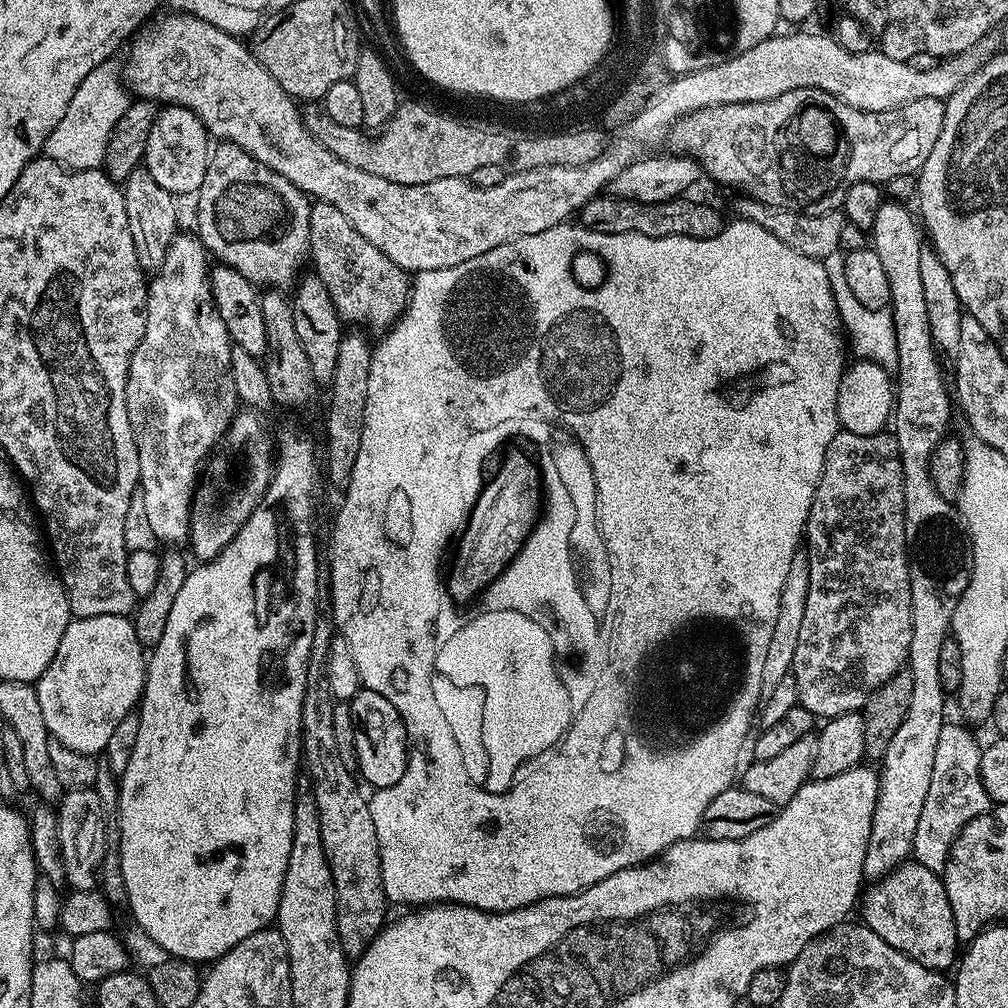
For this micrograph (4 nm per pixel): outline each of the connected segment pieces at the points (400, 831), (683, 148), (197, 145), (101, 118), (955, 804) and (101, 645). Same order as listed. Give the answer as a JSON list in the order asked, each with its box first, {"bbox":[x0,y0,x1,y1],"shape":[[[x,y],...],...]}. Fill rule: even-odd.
[{"bbox":[326,218,846,912],"shape":[[[733,218],[733,219],[734,219],[734,220],[732,220],[732,219],[729,219],[729,220],[728,220],[728,221],[727,221],[727,223],[725,223],[725,225],[724,225],[724,229],[723,229],[723,230],[722,230],[722,231],[720,231],[720,233],[719,233],[719,234],[717,234],[717,236],[714,236],[714,237],[712,237],[712,238],[706,238],[706,239],[705,239],[705,240],[699,240],[699,239],[698,239],[698,238],[690,238],[690,237],[689,237],[689,236],[671,236],[671,237],[670,237],[670,238],[646,238],[646,237],[645,237],[645,236],[631,236],[631,235],[630,235],[630,234],[602,234],[602,233],[601,233],[601,232],[595,232],[595,231],[594,231],[594,230],[590,230],[590,229],[589,229],[589,228],[582,228],[582,227],[580,227],[580,225],[579,225],[579,223],[576,223],[576,222],[565,222],[565,223],[562,223],[562,224],[559,224],[559,225],[558,225],[558,226],[554,226],[554,227],[553,227],[553,228],[551,228],[551,229],[550,229],[550,230],[542,230],[542,234],[526,234],[526,238],[518,238],[518,239],[517,239],[517,240],[515,240],[515,241],[514,241],[514,242],[506,242],[506,246],[494,246],[494,250],[486,250],[486,254],[478,254],[478,258],[470,258],[470,262],[458,262],[458,266],[450,266],[450,267],[449,267],[449,268],[447,268],[447,269],[446,269],[446,270],[426,270],[426,271],[425,271],[425,272],[417,272],[417,273],[415,273],[415,276],[414,276],[414,279],[413,279],[413,280],[412,280],[412,281],[411,281],[411,284],[410,284],[410,291],[409,291],[409,294],[408,294],[408,303],[407,303],[407,305],[406,305],[406,307],[405,307],[405,309],[404,309],[404,311],[403,311],[403,312],[401,312],[401,313],[400,313],[400,315],[399,315],[399,317],[398,317],[398,319],[397,319],[397,321],[396,321],[396,323],[395,323],[395,324],[393,324],[393,325],[392,325],[392,327],[391,327],[391,328],[389,328],[389,329],[387,329],[387,331],[385,331],[385,332],[384,332],[384,333],[383,333],[383,335],[381,335],[381,336],[380,336],[380,337],[379,337],[379,340],[380,340],[380,339],[381,339],[381,340],[380,340],[380,345],[379,345],[379,344],[378,344],[378,343],[377,343],[377,344],[376,344],[376,345],[375,345],[375,348],[374,348],[374,351],[373,351],[373,353],[372,353],[372,361],[371,361],[371,362],[370,362],[370,383],[369,383],[369,384],[368,384],[368,385],[367,385],[367,386],[366,386],[366,414],[365,414],[365,415],[364,415],[364,425],[363,425],[363,426],[362,426],[362,446],[361,446],[361,447],[360,447],[360,449],[359,449],[359,450],[358,450],[358,458],[354,458],[354,470],[353,470],[353,471],[352,471],[352,473],[351,473],[351,474],[350,474],[350,478],[349,478],[349,479],[348,479],[348,486],[347,486],[347,488],[345,488],[345,489],[343,489],[343,492],[342,492],[342,496],[344,496],[344,501],[342,501],[342,502],[341,502],[341,504],[340,504],[340,517],[338,517],[338,518],[337,518],[337,520],[336,520],[336,521],[334,521],[334,522],[333,522],[333,524],[332,524],[332,557],[330,557],[330,558],[329,558],[329,560],[328,560],[328,564],[327,564],[327,560],[326,560],[326,576],[327,576],[327,579],[328,579],[328,576],[329,576],[329,578],[330,578],[330,579],[332,579],[332,613],[330,613],[330,616],[331,616],[331,619],[332,619],[332,620],[333,620],[333,621],[334,621],[334,624],[335,624],[335,627],[336,627],[336,628],[337,628],[337,629],[338,629],[338,632],[339,632],[339,635],[342,635],[342,636],[344,636],[344,637],[345,637],[345,638],[346,638],[346,642],[347,642],[347,643],[348,643],[348,645],[349,645],[349,646],[350,646],[350,654],[354,654],[354,666],[358,666],[358,674],[359,674],[359,675],[360,675],[360,682],[361,682],[361,685],[363,685],[363,687],[366,687],[366,688],[369,688],[369,689],[370,689],[370,690],[374,690],[374,691],[375,691],[375,692],[377,692],[377,693],[378,693],[378,694],[382,694],[382,698],[386,698],[386,699],[388,699],[388,700],[389,700],[389,701],[390,701],[390,702],[391,702],[391,704],[392,704],[392,705],[393,705],[393,706],[394,706],[394,710],[398,710],[398,714],[402,714],[402,722],[403,722],[403,723],[404,723],[404,725],[405,725],[405,726],[406,726],[406,734],[407,734],[407,735],[408,735],[408,769],[407,769],[407,770],[406,770],[406,774],[402,774],[402,778],[398,778],[398,782],[394,782],[394,786],[386,786],[386,787],[385,787],[385,788],[380,788],[380,789],[377,789],[377,790],[376,790],[376,791],[375,791],[375,792],[374,792],[374,793],[373,793],[373,794],[372,794],[372,795],[371,795],[371,798],[370,798],[370,801],[369,801],[369,803],[368,803],[368,804],[369,804],[369,806],[370,806],[370,816],[371,816],[371,817],[373,817],[373,818],[374,818],[374,830],[375,830],[375,831],[376,831],[376,833],[377,833],[377,834],[378,834],[378,835],[379,835],[379,836],[380,836],[380,865],[381,865],[381,866],[382,866],[382,886],[383,886],[383,887],[384,887],[384,894],[385,894],[385,896],[387,896],[387,897],[388,897],[388,899],[389,899],[389,901],[391,901],[391,903],[392,903],[392,904],[393,904],[393,905],[396,905],[396,904],[408,904],[408,905],[404,905],[404,906],[427,906],[427,905],[430,905],[430,904],[465,904],[465,905],[466,905],[466,906],[470,906],[470,907],[471,907],[471,908],[477,908],[477,909],[478,909],[478,910],[482,910],[482,911],[483,911],[483,912],[509,912],[509,911],[510,911],[510,910],[518,910],[518,909],[519,909],[519,908],[525,908],[525,907],[526,907],[526,906],[530,906],[530,905],[531,905],[531,904],[533,904],[533,903],[534,903],[534,902],[538,902],[538,901],[539,901],[539,900],[545,900],[545,899],[546,899],[546,898],[554,898],[554,897],[555,897],[555,896],[569,896],[569,895],[570,895],[570,894],[574,894],[574,893],[575,893],[575,892],[581,892],[581,891],[582,891],[582,890],[586,890],[586,889],[587,889],[587,888],[589,888],[589,887],[590,887],[590,886],[594,886],[594,885],[595,885],[595,884],[597,884],[597,883],[598,883],[598,882],[602,882],[602,878],[610,878],[610,874],[618,874],[618,870],[626,870],[626,869],[627,869],[627,868],[633,868],[633,867],[634,867],[634,866],[635,866],[635,865],[636,865],[636,864],[642,864],[642,863],[645,863],[645,862],[648,862],[648,861],[651,861],[651,860],[652,860],[652,859],[653,859],[653,858],[656,858],[656,857],[659,857],[659,855],[660,855],[660,853],[661,853],[661,852],[663,852],[663,851],[664,851],[664,849],[665,849],[665,848],[667,848],[667,847],[668,847],[668,845],[669,845],[669,844],[677,844],[677,842],[678,842],[678,841],[679,841],[679,840],[686,840],[686,839],[689,839],[689,838],[692,838],[692,837],[695,837],[695,836],[696,836],[696,835],[697,835],[697,833],[699,833],[699,832],[700,832],[700,831],[701,831],[701,828],[702,828],[702,825],[703,825],[703,823],[704,823],[704,815],[705,815],[705,814],[706,814],[706,806],[710,806],[710,802],[714,802],[714,798],[718,798],[718,794],[722,794],[722,790],[726,790],[726,789],[727,789],[727,788],[728,788],[728,787],[729,787],[729,786],[730,786],[730,785],[731,785],[731,784],[732,784],[732,783],[733,783],[733,780],[732,780],[732,768],[736,768],[736,767],[738,767],[738,768],[737,768],[737,769],[739,769],[739,768],[740,768],[740,767],[741,767],[741,764],[740,764],[740,747],[742,747],[742,746],[743,746],[743,744],[744,744],[744,735],[746,735],[746,734],[747,734],[747,732],[748,732],[748,727],[750,727],[750,726],[751,726],[751,724],[754,724],[754,719],[755,719],[755,718],[756,718],[756,717],[757,717],[757,714],[758,714],[758,709],[759,709],[759,708],[760,708],[760,707],[761,707],[761,704],[762,704],[762,697],[761,697],[761,694],[760,694],[760,687],[761,687],[761,686],[762,686],[762,665],[763,665],[763,664],[764,664],[764,663],[765,663],[765,662],[766,662],[766,649],[768,649],[768,647],[770,647],[770,638],[774,638],[774,621],[776,621],[776,620],[777,620],[777,619],[778,619],[778,598],[782,598],[782,585],[783,585],[783,584],[784,584],[784,583],[785,583],[785,582],[786,582],[786,574],[790,574],[790,562],[794,562],[794,554],[795,554],[795,553],[796,553],[796,552],[797,552],[797,550],[798,550],[798,549],[799,549],[799,548],[800,548],[800,547],[801,547],[801,544],[802,544],[802,537],[803,537],[803,536],[804,536],[804,525],[805,525],[805,524],[807,524],[807,523],[808,523],[808,515],[809,515],[809,514],[810,514],[810,506],[811,506],[811,505],[812,505],[812,503],[813,503],[813,502],[814,502],[814,494],[815,494],[815,493],[816,493],[816,491],[817,491],[817,490],[818,490],[818,482],[819,482],[819,481],[820,481],[820,479],[821,479],[821,478],[822,478],[822,470],[823,470],[823,469],[824,469],[824,463],[825,463],[825,462],[826,462],[826,450],[827,450],[827,449],[828,449],[828,447],[829,447],[829,446],[830,446],[830,442],[834,442],[834,434],[835,434],[835,433],[836,433],[836,432],[838,432],[838,431],[841,431],[841,426],[840,426],[840,419],[839,419],[839,418],[838,418],[838,386],[839,386],[839,385],[840,385],[840,383],[841,383],[841,382],[842,382],[842,374],[843,374],[843,373],[844,373],[844,370],[845,370],[845,367],[846,367],[846,359],[845,359],[845,360],[844,360],[844,348],[845,348],[845,352],[846,352],[846,333],[845,333],[845,330],[844,330],[844,325],[843,325],[843,324],[841,324],[841,322],[840,322],[840,311],[839,311],[839,310],[838,310],[838,306],[837,306],[837,305],[836,305],[836,303],[835,303],[835,302],[834,302],[834,294],[833,294],[833,293],[832,293],[832,291],[831,291],[831,290],[830,290],[830,281],[828,281],[828,279],[827,279],[827,278],[826,278],[826,267],[825,267],[825,265],[824,265],[824,264],[823,264],[823,263],[821,263],[821,261],[819,261],[819,260],[816,260],[816,259],[815,259],[815,258],[814,258],[814,257],[806,257],[806,256],[805,256],[805,254],[800,254],[800,253],[798,253],[798,252],[796,252],[796,251],[795,251],[795,250],[794,250],[794,249],[792,249],[792,248],[791,248],[791,247],[790,247],[790,246],[786,246],[786,244],[785,244],[785,243],[784,243],[784,242],[780,242],[780,241],[779,241],[779,240],[778,240],[778,238],[776,238],[776,237],[775,237],[775,236],[774,236],[774,234],[770,234],[770,232],[769,232],[769,230],[766,230],[766,229],[763,229],[763,228],[762,228],[762,226],[760,226],[760,225],[756,225],[756,224],[755,224],[755,223],[754,223],[754,222],[752,222],[752,221],[750,221],[750,220],[745,220],[745,219],[741,219],[741,218]],[[507,524],[509,524],[509,526],[510,526],[510,527],[512,527],[512,528],[517,528],[517,530],[518,530],[518,531],[520,531],[520,548],[519,548],[519,546],[518,546],[518,545],[516,545],[516,544],[512,544],[512,545],[510,545],[510,546],[509,546],[509,548],[452,548],[452,544],[456,544],[456,543],[458,543],[458,542],[459,542],[459,540],[460,540],[460,539],[462,539],[462,538],[463,538],[463,536],[465,536],[465,538],[466,538],[466,539],[468,539],[468,540],[472,540],[472,539],[474,539],[474,538],[475,538],[475,536],[476,536],[476,535],[478,535],[478,534],[479,534],[479,532],[484,532],[484,536],[485,536],[485,538],[486,538],[486,539],[488,539],[488,540],[492,540],[492,539],[496,539],[496,540],[500,540],[500,539],[502,539],[502,538],[503,538],[503,536],[504,536],[504,527],[506,527],[506,526],[507,526]],[[476,592],[480,592],[480,601],[478,601],[478,602],[477,602],[477,604],[476,604],[476,605],[474,605],[474,606],[473,606],[473,608],[456,608],[456,604],[455,604],[455,602],[454,602],[454,601],[452,601],[452,600],[472,600],[472,599],[474,599],[474,598],[475,598],[475,596],[476,596]],[[588,652],[596,652],[596,660],[588,660]]]},{"bbox":[666,88,945,215],"shape":[[[799,88],[790,90],[786,94],[778,94],[778,98],[770,98],[762,102],[746,102],[745,104],[727,104],[726,106],[714,106],[703,108],[684,116],[672,125],[672,130],[666,136],[666,144],[669,144],[673,153],[681,156],[691,156],[693,160],[700,161],[701,169],[708,172],[720,184],[728,188],[737,188],[740,194],[745,197],[752,197],[761,200],[763,203],[770,203],[774,206],[786,207],[792,211],[806,215],[822,215],[824,212],[835,212],[843,205],[846,198],[846,190],[854,186],[854,182],[874,182],[875,184],[887,185],[887,180],[896,180],[899,176],[908,176],[919,173],[920,168],[930,158],[930,150],[934,150],[934,142],[938,142],[938,134],[944,125],[945,101],[934,98],[918,98],[914,102],[906,102],[894,110],[885,112],[867,112],[858,110],[846,102],[842,102],[834,94],[826,94],[817,88]]]},{"bbox":[143,104,210,194],"shape":[[[168,104],[156,113],[154,126],[150,126],[150,138],[146,138],[143,167],[166,191],[173,194],[194,194],[206,178],[206,166],[210,155],[210,137],[203,122],[181,104]]]},{"bbox":[43,62,130,170],"shape":[[[109,62],[90,70],[86,78],[74,90],[70,106],[66,106],[66,115],[62,122],[54,126],[50,138],[44,140],[43,155],[58,162],[63,168],[73,170],[90,170],[100,168],[104,163],[106,142],[110,142],[110,130],[114,130],[118,118],[126,114],[130,103],[130,93],[118,71],[117,65]]]},{"bbox":[912,722,994,873],"shape":[[[946,722],[942,726],[942,734],[938,734],[938,750],[934,753],[934,775],[930,778],[926,806],[922,806],[922,814],[918,817],[918,830],[914,833],[912,856],[915,863],[938,873],[943,873],[952,843],[958,839],[960,831],[974,818],[993,811],[994,808],[980,777],[982,744],[967,732],[969,729],[963,723],[960,724]]]},{"bbox":[34,614,146,756],"shape":[[[98,614],[90,618],[77,616],[69,620],[66,634],[62,634],[62,642],[58,642],[58,650],[50,666],[46,666],[34,685],[38,702],[42,706],[42,718],[46,718],[49,737],[62,742],[62,746],[70,746],[70,750],[87,756],[103,753],[118,722],[133,715],[139,705],[140,697],[144,695],[145,671],[146,649],[138,642],[138,634],[128,616]]]}]

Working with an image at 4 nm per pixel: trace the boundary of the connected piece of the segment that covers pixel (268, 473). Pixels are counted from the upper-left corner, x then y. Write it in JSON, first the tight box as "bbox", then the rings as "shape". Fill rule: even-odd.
{"bbox":[187,410,274,561],"shape":[[[252,410],[237,411],[232,424],[224,433],[218,447],[207,457],[202,471],[198,476],[198,483],[192,494],[192,513],[188,519],[187,543],[192,544],[192,552],[197,561],[212,560],[225,546],[242,530],[246,518],[262,503],[268,484],[272,480],[274,471],[274,440],[268,437],[264,424],[257,413]]]}

